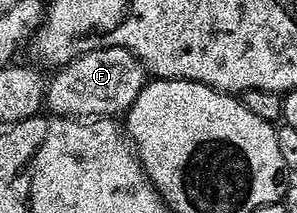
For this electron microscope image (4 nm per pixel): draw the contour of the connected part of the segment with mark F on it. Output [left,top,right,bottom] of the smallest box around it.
[46,47,146,117]

